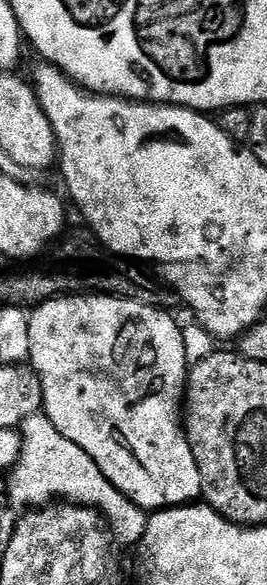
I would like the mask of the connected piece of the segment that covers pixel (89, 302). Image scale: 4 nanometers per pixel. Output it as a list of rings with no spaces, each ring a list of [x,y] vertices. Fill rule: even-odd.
[[[65,295],[48,301],[44,305],[37,305],[34,315],[29,316],[30,323],[30,365],[37,377],[40,379],[40,386],[44,392],[43,412],[54,423],[70,443],[78,443],[94,463],[110,479],[110,483],[122,495],[126,495],[135,505],[139,505],[145,511],[159,511],[171,509],[177,505],[187,505],[195,502],[201,496],[200,488],[200,465],[194,459],[194,451],[188,442],[188,435],[184,431],[184,418],[182,406],[186,401],[186,386],[188,384],[189,364],[186,359],[186,347],[182,343],[182,329],[171,312],[155,309],[149,305],[143,305],[137,301],[125,301],[123,297],[111,295]]]

